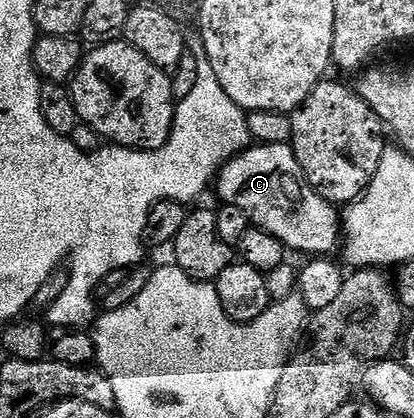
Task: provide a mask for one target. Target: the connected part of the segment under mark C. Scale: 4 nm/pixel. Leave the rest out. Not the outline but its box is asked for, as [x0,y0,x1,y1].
[216,144,340,256]

